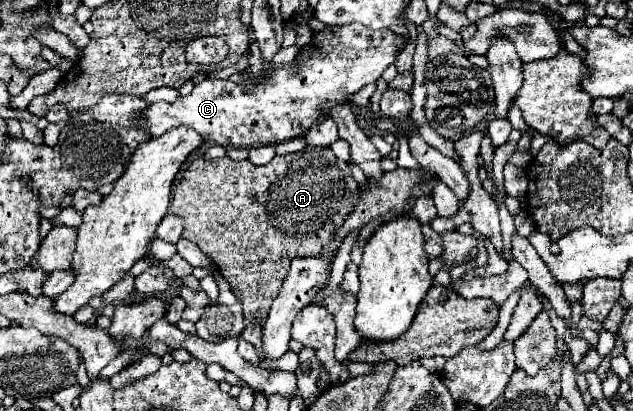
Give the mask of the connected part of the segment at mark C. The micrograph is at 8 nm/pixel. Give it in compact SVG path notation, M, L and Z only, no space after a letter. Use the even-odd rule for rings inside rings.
M344 24L344 26L326 26L324 30L316 32L312 36L312 42L300 48L300 54L294 62L284 64L270 72L262 82L240 82L234 84L230 80L220 78L206 78L204 82L196 84L190 96L178 98L174 104L168 102L156 102L146 110L144 126L148 126L148 132L156 138L166 134L170 128L188 126L194 128L206 144L220 144L220 146L236 146L236 148L252 148L252 146L264 146L264 144L276 144L284 140L292 140L302 136L312 124L318 122L318 118L324 118L324 104L334 102L342 104L348 102L356 92L360 92L366 84L376 82L386 66L396 62L396 54L400 52L402 38L392 34L390 30L370 30L362 24Z

